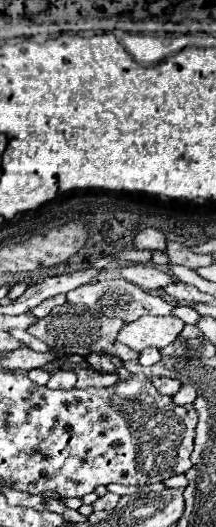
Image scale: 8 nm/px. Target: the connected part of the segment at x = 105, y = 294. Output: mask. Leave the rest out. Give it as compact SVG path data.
M109 279L109 281L99 281L93 285L83 285L83 287L73 289L69 293L69 301L71 303L83 303L83 305L99 311L99 313L105 313L107 317L119 317L125 323L137 321L143 315L171 315L171 311L175 309L171 303L163 301L157 295L143 291L141 287L137 287L125 279Z

